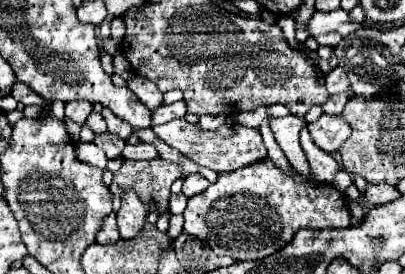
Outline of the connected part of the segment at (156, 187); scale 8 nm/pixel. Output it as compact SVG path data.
M162 158L148 162L124 160L120 170L114 172L110 192L122 196L126 190L134 190L150 210L162 214L168 210L170 186L182 176L180 164Z

